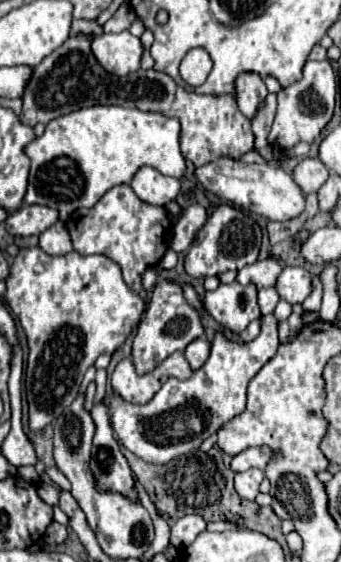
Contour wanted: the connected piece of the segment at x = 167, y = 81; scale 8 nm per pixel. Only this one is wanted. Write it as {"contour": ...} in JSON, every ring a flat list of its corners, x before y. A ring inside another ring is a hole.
{"contour":[[72,34,58,50,48,54,38,66,32,68,32,76,24,90,24,106,22,106,22,122,34,126,38,122,48,124,50,120,64,116,68,112,98,106,98,104,114,104,128,106,138,110,160,112,164,116,176,116,180,120,180,150,186,160,194,166,208,164,218,160,220,156,228,156,238,160,246,152,254,150,254,134,248,118,238,110,234,98,230,94,208,96,194,94,180,88,168,74,156,70,136,70,126,78,118,78,106,72,90,50,90,42,94,36,90,34]]}

